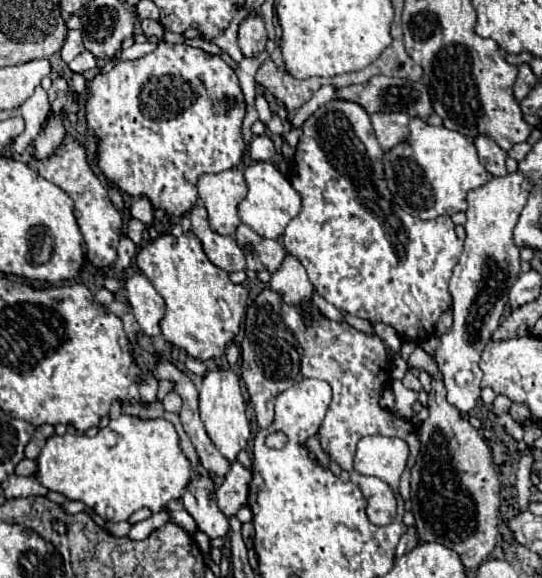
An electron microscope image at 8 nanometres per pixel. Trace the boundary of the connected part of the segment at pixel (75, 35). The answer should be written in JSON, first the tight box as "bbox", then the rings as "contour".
{"bbox":[61,29,85,63],"contour":[[[79,29],[69,31],[67,33],[67,39],[65,39],[65,45],[61,49],[61,59],[65,63],[69,63],[69,61],[73,61],[83,51],[85,51],[85,47],[83,47],[83,41],[81,41],[81,31]]]}

